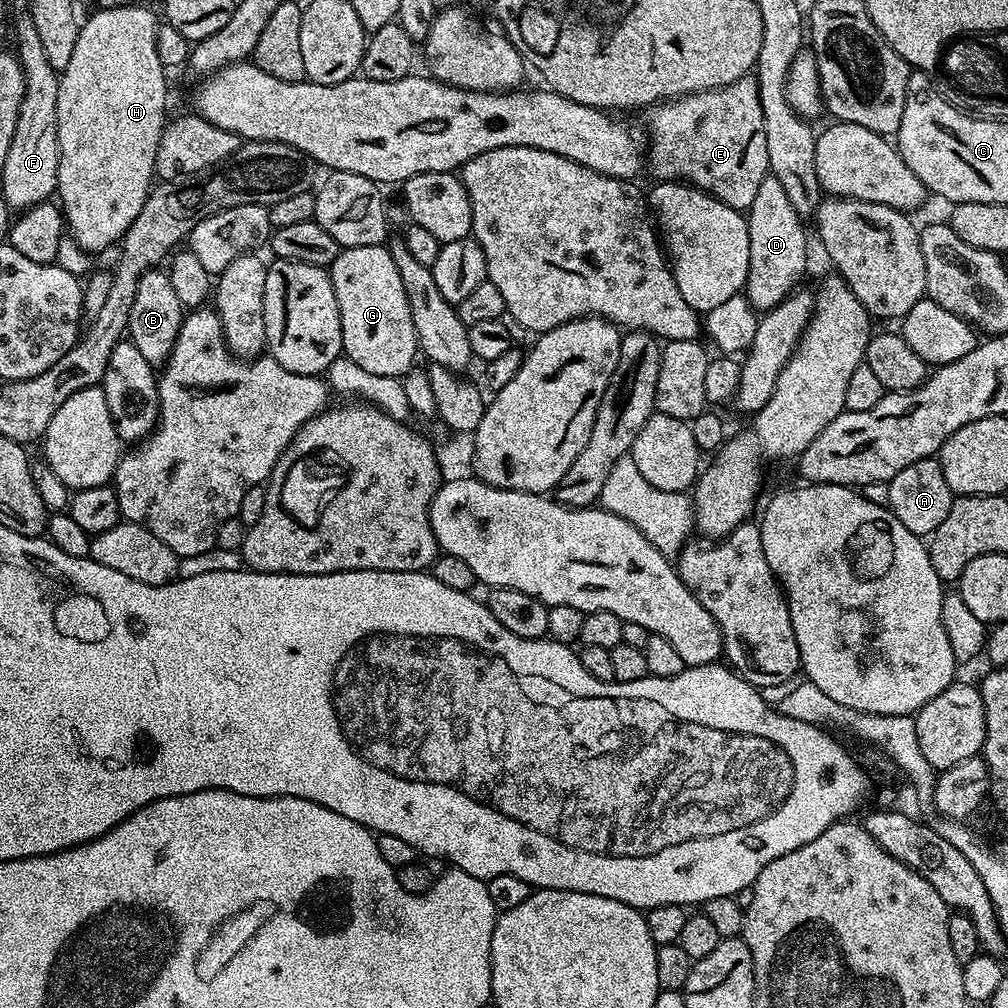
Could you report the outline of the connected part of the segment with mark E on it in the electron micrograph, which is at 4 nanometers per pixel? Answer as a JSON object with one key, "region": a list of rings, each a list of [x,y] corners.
{"region":[[[751,75],[744,76],[738,82],[730,82],[730,86],[653,104],[647,112],[646,168],[656,175],[657,181],[690,184],[731,208],[747,210],[752,207],[754,197],[758,195],[758,186],[762,186],[770,173],[766,158],[766,122],[762,118],[758,86]]]}

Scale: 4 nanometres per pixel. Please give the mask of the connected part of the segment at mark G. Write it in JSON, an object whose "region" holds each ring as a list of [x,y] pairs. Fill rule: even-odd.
{"region":[[[384,244],[341,248],[330,266],[330,275],[342,322],[343,355],[370,374],[400,378],[411,372],[418,357],[414,318],[391,251]]]}

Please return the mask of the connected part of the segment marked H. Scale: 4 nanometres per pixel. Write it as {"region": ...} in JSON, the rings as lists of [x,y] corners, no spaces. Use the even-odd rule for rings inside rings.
{"region":[[[134,2],[130,6],[121,8],[100,8],[87,21],[81,23],[80,33],[74,42],[74,51],[70,57],[70,63],[59,73],[60,85],[58,86],[57,98],[57,138],[58,150],[58,174],[56,192],[59,203],[62,205],[66,232],[69,237],[89,254],[96,254],[103,248],[119,245],[123,240],[126,230],[130,230],[130,222],[138,218],[142,206],[146,202],[149,192],[154,187],[156,176],[156,155],[158,154],[158,142],[164,132],[166,115],[164,111],[168,108],[168,80],[164,63],[158,58],[158,46],[156,45],[156,30],[158,27],[158,16],[148,8],[143,8],[140,2]]]}

